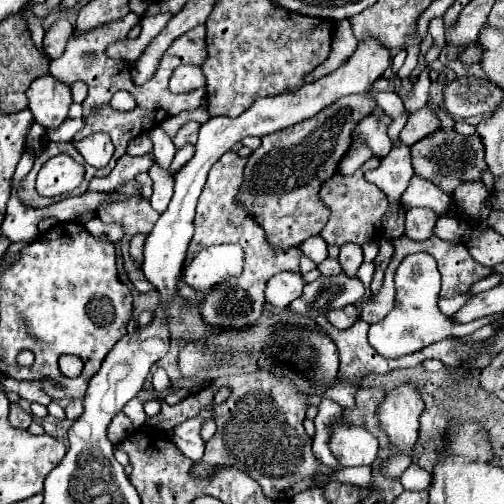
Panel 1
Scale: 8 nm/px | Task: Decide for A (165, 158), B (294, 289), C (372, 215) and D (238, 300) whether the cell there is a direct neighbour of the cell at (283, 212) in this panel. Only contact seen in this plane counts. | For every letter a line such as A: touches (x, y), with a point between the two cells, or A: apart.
A: apart
B: apart
C: touches (324, 203)
D: touches (255, 219)

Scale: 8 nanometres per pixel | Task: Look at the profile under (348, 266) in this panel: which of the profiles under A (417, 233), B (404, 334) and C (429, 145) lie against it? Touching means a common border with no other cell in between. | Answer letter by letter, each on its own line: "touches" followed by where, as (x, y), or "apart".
A: apart
B: apart
C: apart

